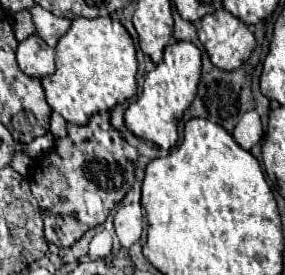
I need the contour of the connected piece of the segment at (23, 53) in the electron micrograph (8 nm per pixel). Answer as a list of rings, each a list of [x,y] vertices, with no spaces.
[[[37,33],[23,39],[17,47],[19,69],[31,77],[45,77],[55,71],[55,49],[49,47]]]

